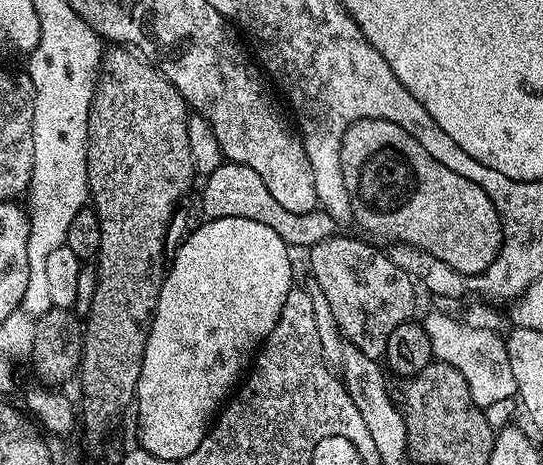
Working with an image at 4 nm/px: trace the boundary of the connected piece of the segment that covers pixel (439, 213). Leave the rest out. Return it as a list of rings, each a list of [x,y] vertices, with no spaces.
[[[378,118],[352,122],[341,141],[341,163],[345,187],[349,190],[352,221],[357,221],[370,234],[370,239],[386,238],[389,244],[422,250],[434,263],[442,262],[450,266],[450,271],[466,276],[482,274],[495,260],[503,240],[503,228],[499,212],[495,212],[495,204],[491,204],[491,196],[467,176],[443,168],[415,136],[399,128],[399,124]]]

